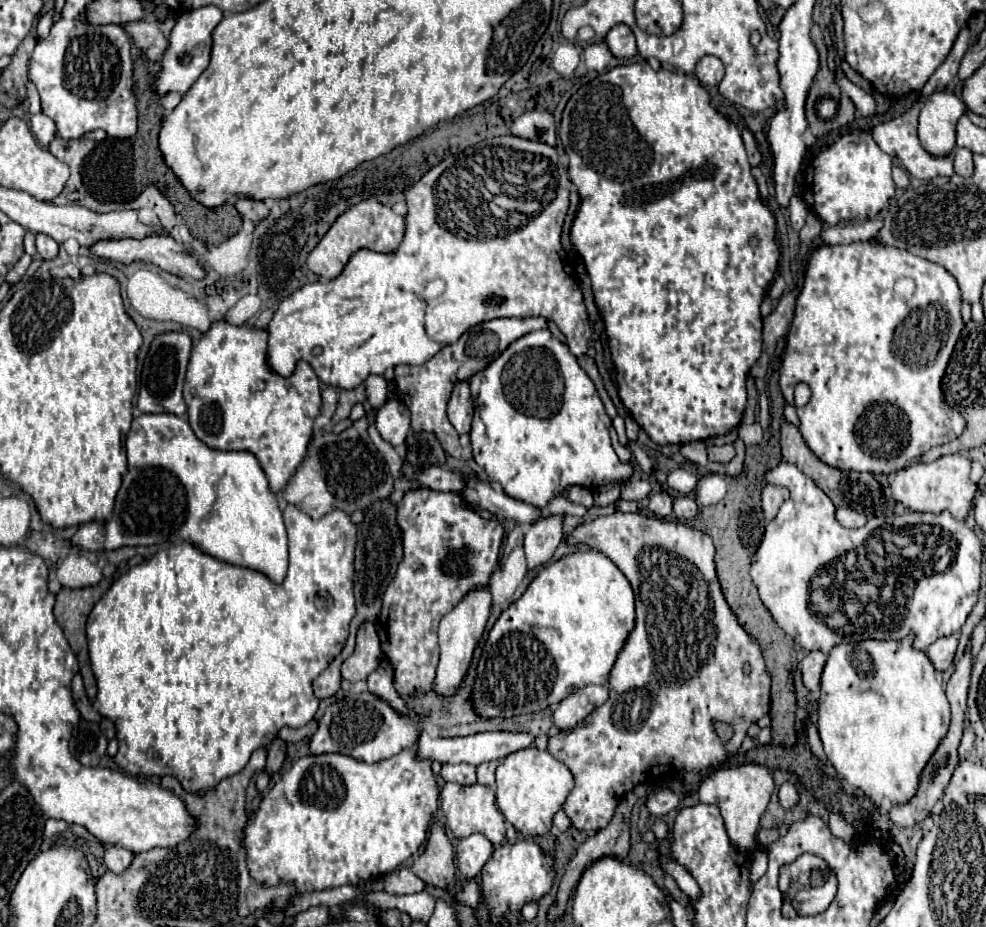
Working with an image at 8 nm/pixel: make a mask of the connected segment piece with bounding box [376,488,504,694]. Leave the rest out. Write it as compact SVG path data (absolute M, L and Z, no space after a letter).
M412 490L406 492L400 508L400 528L404 528L404 560L396 570L392 582L388 584L382 596L382 612L378 616L376 628L382 642L384 658L394 668L394 686L400 694L414 694L416 690L430 690L436 674L436 662L440 656L438 650L438 622L440 618L456 606L456 600L464 596L464 592L488 584L494 566L498 564L500 544L504 536L504 528L498 520L482 520L474 508L464 504L454 492L434 492L434 490Z

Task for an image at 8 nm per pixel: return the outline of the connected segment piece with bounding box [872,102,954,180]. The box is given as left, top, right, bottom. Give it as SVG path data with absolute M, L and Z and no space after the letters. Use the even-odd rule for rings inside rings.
M920 102L912 104L912 108L906 110L904 114L874 126L872 128L872 136L874 136L876 144L884 152L888 152L888 156L896 158L900 162L900 166L904 166L910 176L916 176L920 180L930 180L934 176L952 176L954 174L954 166L952 166L954 156L952 154L948 154L948 156L934 156L934 154L930 154L930 152L926 152L922 148L920 138L918 138L918 130L916 130L918 128L918 114L920 114Z

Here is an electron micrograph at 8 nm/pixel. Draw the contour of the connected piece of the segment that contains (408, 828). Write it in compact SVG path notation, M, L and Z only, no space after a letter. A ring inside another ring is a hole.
M404 748L400 754L374 764L366 764L346 754L302 756L262 798L258 812L246 826L244 846L248 852L248 868L252 878L260 880L262 884L278 884L286 880L302 894L356 884L358 880L392 872L422 846L434 820L438 806L438 786L430 764L430 760L420 758L412 748ZM304 774L314 776L314 796L322 796L322 806L302 798L300 786Z

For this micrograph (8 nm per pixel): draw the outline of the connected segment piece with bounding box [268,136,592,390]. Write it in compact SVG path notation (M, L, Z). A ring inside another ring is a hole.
M500 136L500 138L482 140L474 146L470 146L468 150L464 150L456 156L448 156L440 164L430 168L408 190L406 204L408 204L406 232L404 232L402 244L394 252L382 254L382 252L362 248L356 254L352 254L352 258L348 260L348 264L344 266L344 270L336 278L332 278L328 282L306 284L278 304L276 314L274 314L272 322L268 324L268 334L270 334L270 338L268 338L268 364L272 366L274 372L278 372L280 376L290 376L296 362L304 358L316 370L318 378L324 384L350 390L350 388L356 388L358 384L362 384L370 374L384 374L388 368L394 368L398 364L424 364L424 362L428 362L436 352L440 352L440 348L456 342L468 328L472 328L480 322L494 320L494 318L526 318L526 316L544 316L546 320L554 322L560 328L560 332L566 336L566 344L568 344L570 352L574 356L586 354L590 332L592 332L590 320L588 320L584 296L582 296L582 290L574 278L574 272L570 266L564 264L564 258L562 258L564 250L560 244L562 226L564 226L568 206L570 206L570 178L568 178L568 168L564 164L560 164L558 152L552 146L540 144L534 140L524 140L518 136Z

